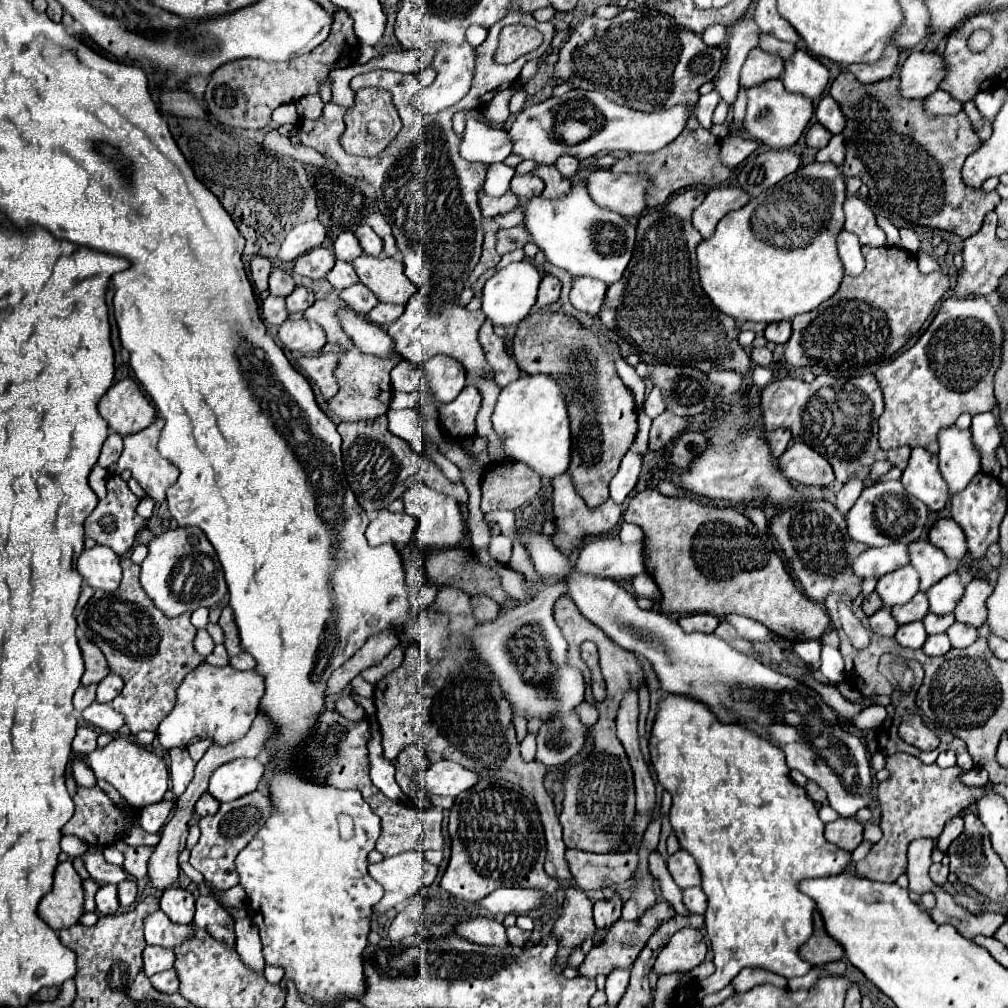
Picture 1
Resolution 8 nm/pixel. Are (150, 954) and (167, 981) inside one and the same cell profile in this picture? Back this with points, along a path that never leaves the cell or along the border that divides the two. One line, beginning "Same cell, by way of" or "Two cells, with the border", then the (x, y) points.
Two cells, with the border (150, 978), (153, 977), (153, 975), (156, 975), (157, 973), (162, 973), (163, 971), (174, 968)

